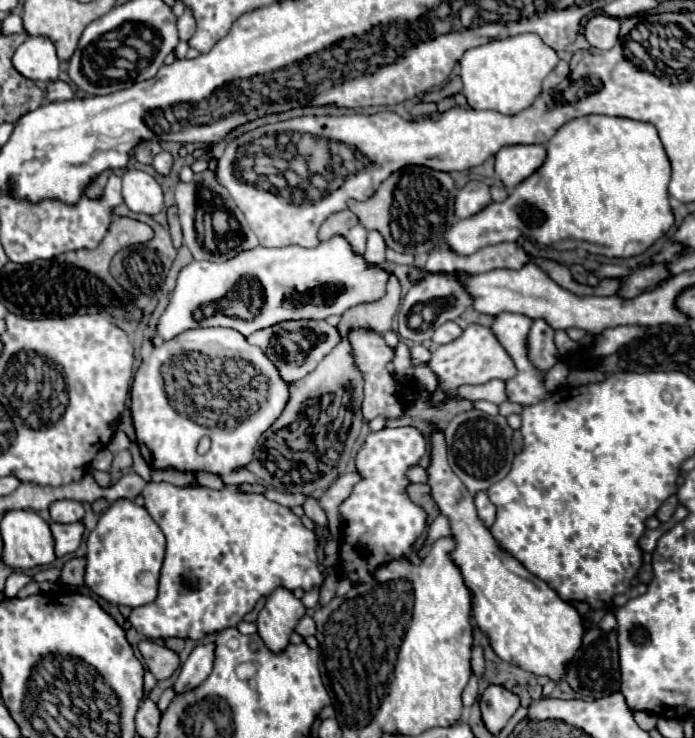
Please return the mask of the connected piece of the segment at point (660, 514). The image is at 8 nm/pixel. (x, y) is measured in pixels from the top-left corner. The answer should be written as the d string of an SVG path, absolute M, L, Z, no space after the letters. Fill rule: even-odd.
M671 495L661 507L659 507L659 511L655 513L657 515L657 519L661 521L661 523L665 523L665 521L669 521L671 519L671 515L673 515L673 511L675 511L675 507L677 507L677 497L675 495Z

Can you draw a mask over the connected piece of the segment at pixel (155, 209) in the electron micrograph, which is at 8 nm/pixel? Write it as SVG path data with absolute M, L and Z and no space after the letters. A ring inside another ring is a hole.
M125 169L123 173L123 199L135 213L155 215L163 209L163 191L153 175L139 169Z

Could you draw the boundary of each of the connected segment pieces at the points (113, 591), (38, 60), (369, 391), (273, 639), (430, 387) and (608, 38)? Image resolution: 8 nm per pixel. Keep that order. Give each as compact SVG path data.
M129 499L115 501L87 537L85 585L113 605L127 605L131 609L147 605L157 597L163 553L165 537L145 507Z
M29 35L15 51L13 65L31 81L55 81L59 77L59 59L49 37Z
M353 331L353 335L349 335L349 339L353 343L353 353L355 353L355 359L357 359L357 367L361 367L361 371L365 375L363 417L371 421L377 415L387 415L387 419L395 419L395 417L403 415L401 397L403 397L405 389L399 385L399 381L395 377L391 377L387 373L385 365L393 359L393 351L385 345L383 335L373 335L373 331Z
M277 587L267 597L267 603L257 617L257 633L271 651L279 653L287 647L289 635L303 615L305 607L301 599L297 599L289 589Z
M417 365L415 369L415 381L427 391L427 393L433 393L435 387L437 387L437 379L433 379L433 371L429 371L429 367L423 365Z
M595 15L585 25L585 37L595 49L611 49L619 37L619 19Z

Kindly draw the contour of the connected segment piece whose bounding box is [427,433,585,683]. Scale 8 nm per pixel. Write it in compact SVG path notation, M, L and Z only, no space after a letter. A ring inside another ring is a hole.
M433 433L433 455L427 471L431 495L441 513L451 519L451 535L457 541L451 559L459 565L473 593L473 625L489 635L493 651L503 661L559 683L565 679L567 667L573 663L585 635L581 615L495 541L489 527L477 517L473 495L447 463L443 433Z

